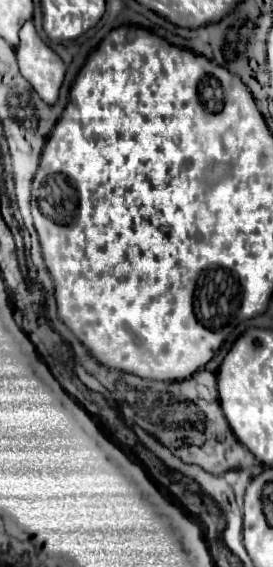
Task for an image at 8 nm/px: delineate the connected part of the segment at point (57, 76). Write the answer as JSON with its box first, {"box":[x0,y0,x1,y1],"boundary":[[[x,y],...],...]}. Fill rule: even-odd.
{"box":[16,21,64,105],"boundary":[[[26,21],[20,31],[20,45],[16,49],[22,77],[34,87],[40,99],[48,105],[58,101],[58,91],[64,81],[64,61],[38,37],[34,23]]]}

